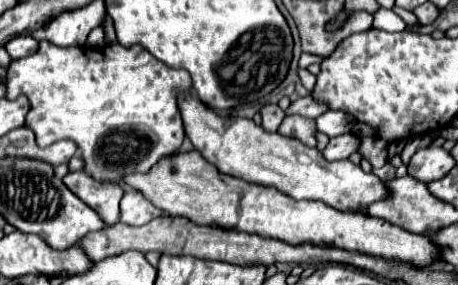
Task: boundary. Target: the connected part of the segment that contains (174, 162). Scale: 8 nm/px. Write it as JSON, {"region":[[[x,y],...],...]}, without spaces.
{"region":[[[177,152],[161,158],[147,174],[129,174],[123,178],[127,186],[145,194],[149,202],[159,206],[169,216],[185,216],[193,224],[219,226],[227,230],[239,230],[247,234],[261,234],[265,238],[279,238],[289,244],[313,242],[319,246],[337,246],[345,250],[359,250],[371,256],[383,256],[387,260],[397,258],[411,262],[417,268],[425,268],[439,260],[439,250],[423,234],[413,234],[367,214],[345,214],[333,210],[325,202],[293,202],[285,198],[273,186],[253,186],[215,170],[213,164],[197,152]]]}

